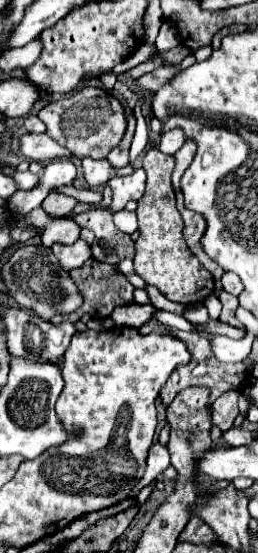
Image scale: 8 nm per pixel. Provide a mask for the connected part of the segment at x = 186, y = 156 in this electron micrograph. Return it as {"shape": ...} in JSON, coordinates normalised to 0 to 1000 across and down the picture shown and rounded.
{"shape":[[[748,255],[717,259],[717,262],[671,280],[671,284],[678,284],[678,302],[671,302],[671,313],[663,313],[663,327],[671,327],[678,349],[694,345],[694,324],[702,324],[709,309],[717,309],[717,302],[748,291],[748,288],[740,288],[748,280],[756,280],[756,259],[748,259]]]}

